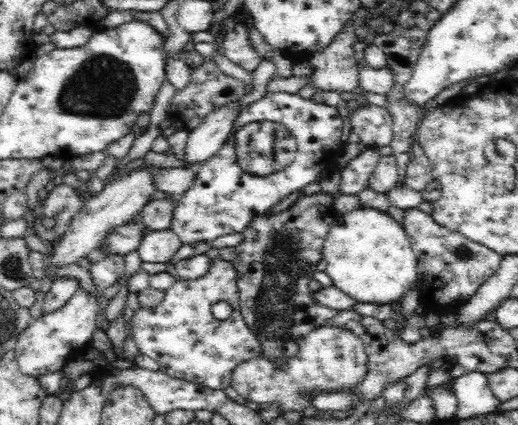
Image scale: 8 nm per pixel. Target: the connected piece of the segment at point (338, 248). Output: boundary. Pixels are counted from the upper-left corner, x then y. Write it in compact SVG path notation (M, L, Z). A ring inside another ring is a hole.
M361 207L351 213L337 215L322 245L323 270L331 278L332 285L355 302L391 304L399 301L418 279L418 259L408 239L405 228L388 213Z

